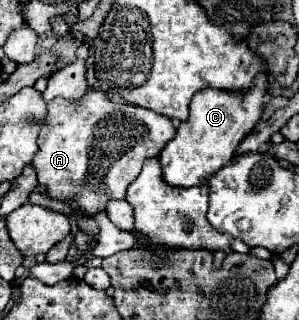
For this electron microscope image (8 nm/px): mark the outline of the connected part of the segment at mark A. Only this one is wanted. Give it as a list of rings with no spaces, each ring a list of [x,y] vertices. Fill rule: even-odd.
[[[90,90],[82,102],[66,102],[62,98],[54,98],[48,102],[46,126],[42,126],[38,136],[38,152],[32,160],[40,184],[46,186],[50,198],[54,200],[74,200],[88,214],[96,214],[106,208],[108,200],[122,200],[126,196],[126,188],[140,174],[142,162],[146,158],[158,156],[160,150],[170,142],[176,134],[176,128],[170,118],[154,114],[146,108],[124,106],[110,102],[104,92]]]

